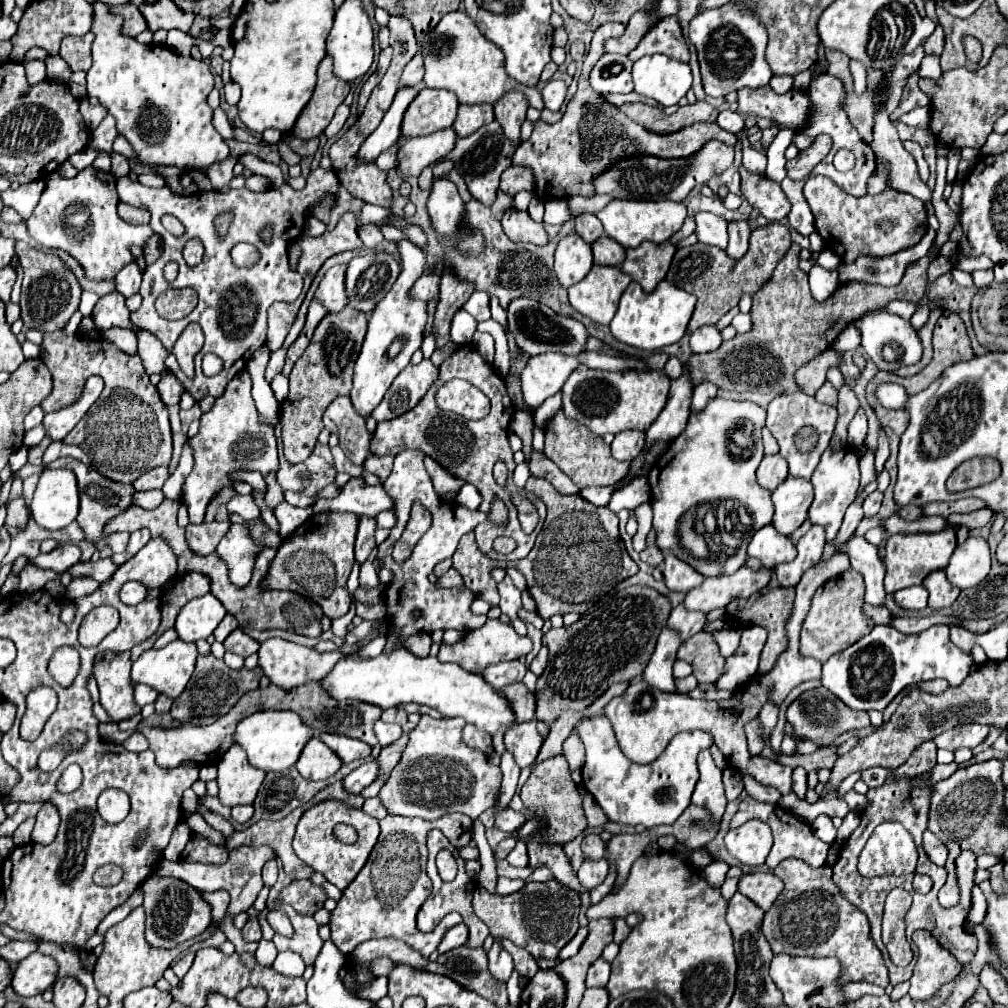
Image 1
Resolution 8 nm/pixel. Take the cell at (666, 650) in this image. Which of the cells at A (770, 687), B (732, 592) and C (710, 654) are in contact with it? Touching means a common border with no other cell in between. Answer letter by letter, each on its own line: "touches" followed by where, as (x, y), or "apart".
A: touches (657, 687)
B: apart
C: touches (677, 650)

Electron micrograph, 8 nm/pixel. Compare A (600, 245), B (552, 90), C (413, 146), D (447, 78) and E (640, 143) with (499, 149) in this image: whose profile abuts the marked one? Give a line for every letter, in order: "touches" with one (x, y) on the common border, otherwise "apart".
A: apart
B: apart
C: touches (452, 148)
D: apart
E: touches (513, 153)

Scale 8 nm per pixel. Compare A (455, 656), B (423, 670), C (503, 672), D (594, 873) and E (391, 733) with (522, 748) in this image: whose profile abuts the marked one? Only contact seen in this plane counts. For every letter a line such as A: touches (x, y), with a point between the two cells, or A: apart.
A: apart
B: touches (512, 729)
C: apart
D: apart
E: apart

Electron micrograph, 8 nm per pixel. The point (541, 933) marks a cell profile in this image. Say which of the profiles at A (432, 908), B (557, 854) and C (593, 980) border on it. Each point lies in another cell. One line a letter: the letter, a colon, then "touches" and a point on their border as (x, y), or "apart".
A: touches (476, 914)
B: touches (566, 886)
C: apart

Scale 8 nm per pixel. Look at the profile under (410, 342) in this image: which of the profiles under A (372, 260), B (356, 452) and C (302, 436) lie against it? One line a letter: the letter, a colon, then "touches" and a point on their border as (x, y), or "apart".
A: touches (388, 291)
B: touches (354, 408)
C: touches (358, 355)

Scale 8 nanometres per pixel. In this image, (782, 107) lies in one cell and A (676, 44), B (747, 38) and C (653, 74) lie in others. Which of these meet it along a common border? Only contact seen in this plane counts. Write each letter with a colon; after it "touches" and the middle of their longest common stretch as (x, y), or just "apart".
A: apart
B: touches (752, 87)
C: apart

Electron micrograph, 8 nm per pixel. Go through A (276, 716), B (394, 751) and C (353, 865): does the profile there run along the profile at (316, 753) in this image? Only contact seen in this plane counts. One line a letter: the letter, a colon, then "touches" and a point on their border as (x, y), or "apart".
A: touches (302, 749)
B: apart
C: apart

